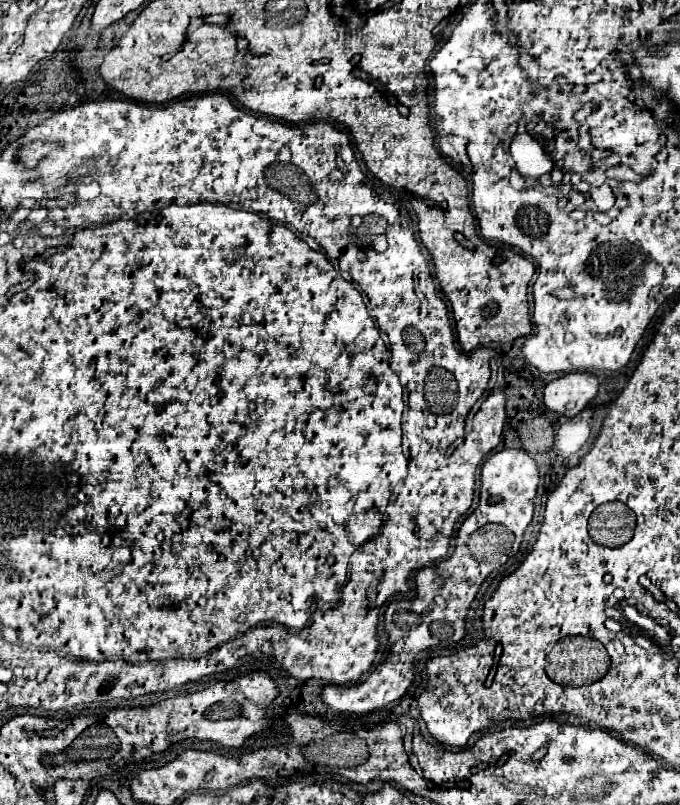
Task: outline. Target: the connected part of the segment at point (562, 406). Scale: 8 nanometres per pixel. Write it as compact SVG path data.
M572 372L552 380L544 388L544 404L568 418L574 418L598 392L598 378L590 372Z

